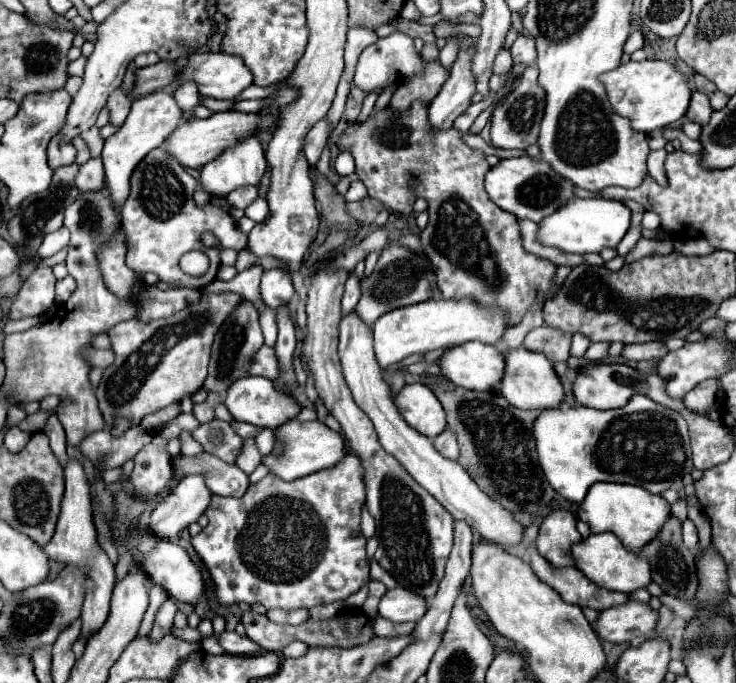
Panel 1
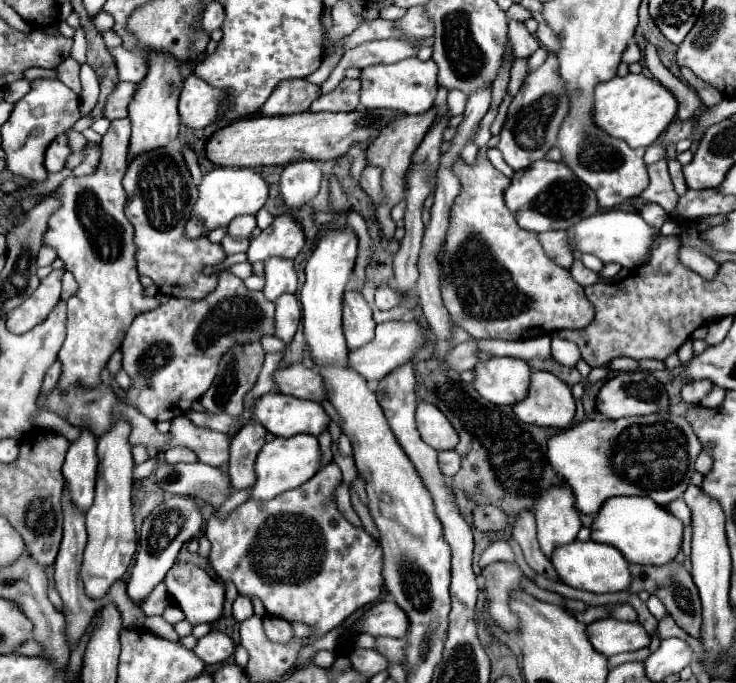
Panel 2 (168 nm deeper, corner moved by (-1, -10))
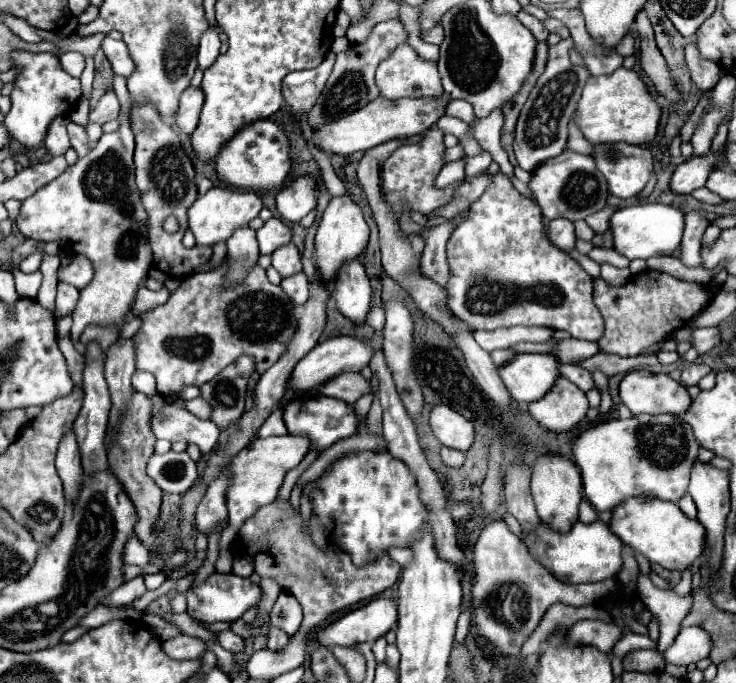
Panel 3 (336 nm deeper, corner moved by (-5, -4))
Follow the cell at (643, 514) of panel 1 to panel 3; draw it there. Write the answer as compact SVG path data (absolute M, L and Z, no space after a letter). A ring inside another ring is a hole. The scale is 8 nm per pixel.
M626 500L620 508L612 510L608 522L612 532L628 544L634 552L642 554L650 562L656 562L668 570L684 570L698 556L702 556L704 528L698 520L690 520L676 504L664 500Z

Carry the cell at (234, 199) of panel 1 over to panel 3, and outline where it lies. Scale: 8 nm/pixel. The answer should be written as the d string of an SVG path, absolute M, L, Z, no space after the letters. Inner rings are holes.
M250 226L236 228L236 234L232 234L226 242L228 256L232 260L228 280L226 284L242 282L246 276L246 270L256 264L258 260L258 244L256 244L256 232Z

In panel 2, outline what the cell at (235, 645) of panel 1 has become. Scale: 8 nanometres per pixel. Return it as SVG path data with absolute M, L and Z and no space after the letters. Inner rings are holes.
M210 630L204 638L198 640L194 654L204 664L222 664L234 654L234 642L226 632Z

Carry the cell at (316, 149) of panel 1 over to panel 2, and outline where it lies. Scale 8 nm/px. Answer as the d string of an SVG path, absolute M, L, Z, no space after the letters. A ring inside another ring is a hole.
M292 162L280 176L280 194L288 208L306 206L320 188L322 172L318 162Z

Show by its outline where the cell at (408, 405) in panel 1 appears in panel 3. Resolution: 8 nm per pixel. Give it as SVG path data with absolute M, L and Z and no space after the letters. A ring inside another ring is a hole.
M440 404L430 410L430 428L442 446L466 452L474 442L474 426L452 408Z

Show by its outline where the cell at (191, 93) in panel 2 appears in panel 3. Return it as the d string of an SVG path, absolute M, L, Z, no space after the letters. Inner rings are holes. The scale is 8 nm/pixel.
M188 86L180 98L180 108L174 116L174 122L176 126L186 132L186 134L192 134L198 126L198 116L200 116L200 108L204 104L204 92L202 88L196 88L196 86Z

